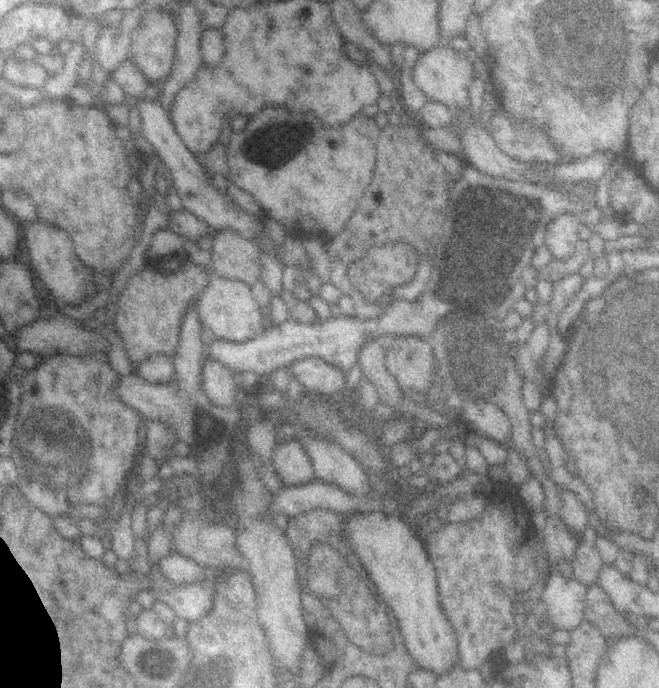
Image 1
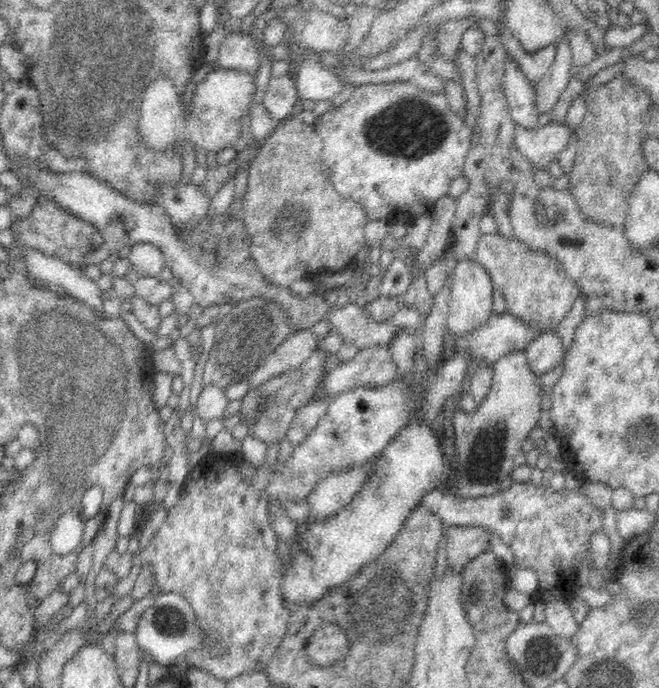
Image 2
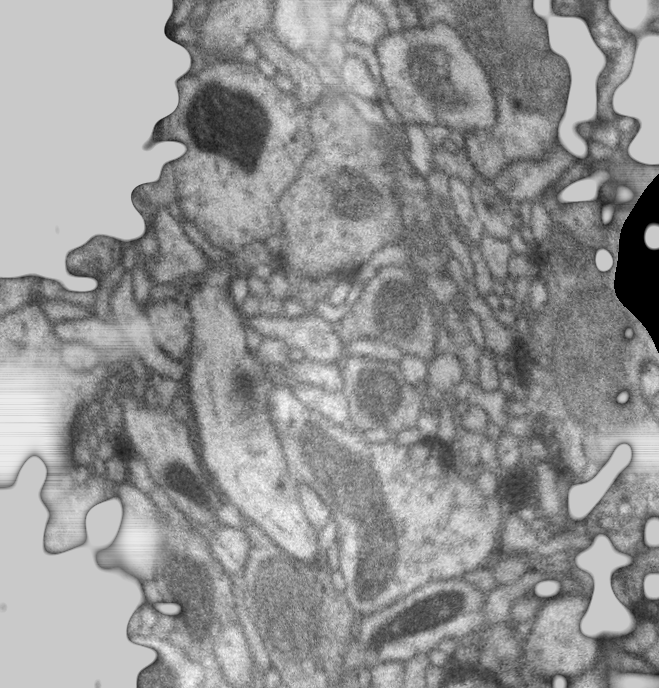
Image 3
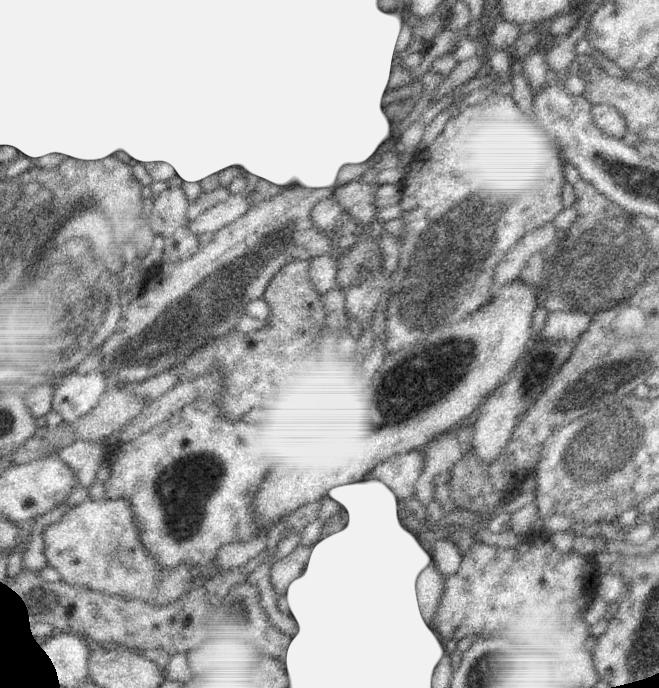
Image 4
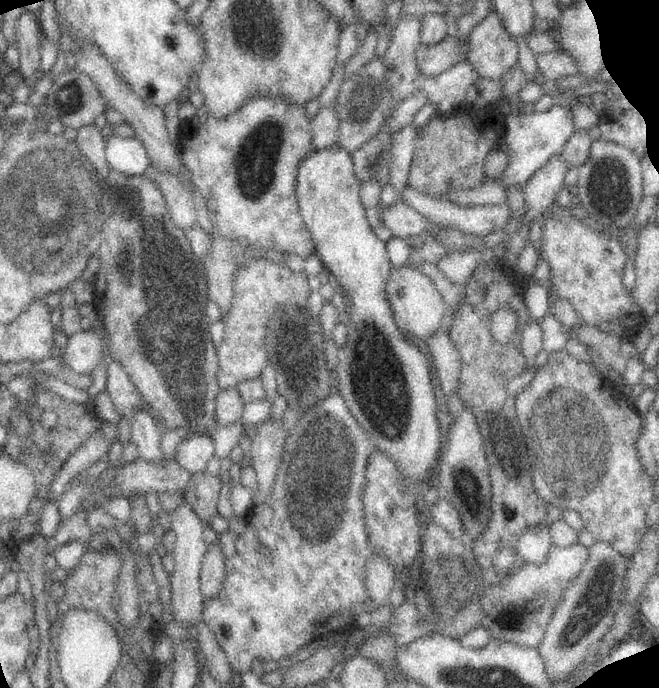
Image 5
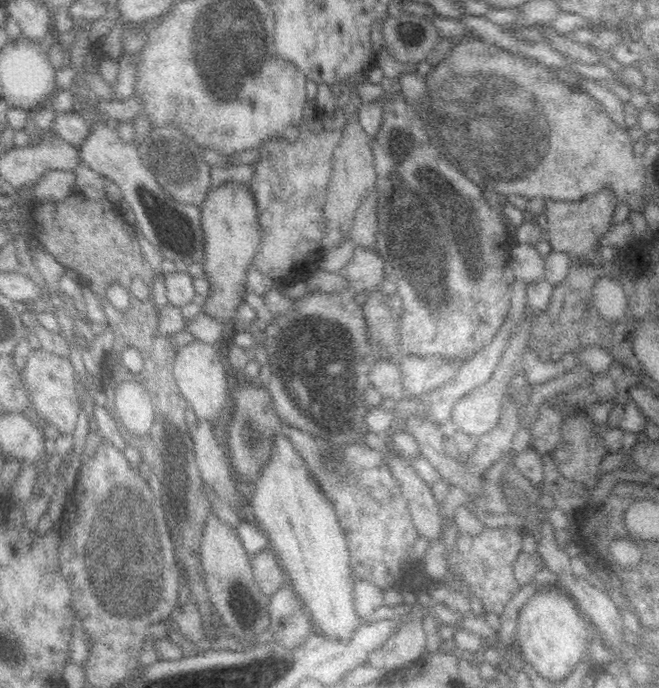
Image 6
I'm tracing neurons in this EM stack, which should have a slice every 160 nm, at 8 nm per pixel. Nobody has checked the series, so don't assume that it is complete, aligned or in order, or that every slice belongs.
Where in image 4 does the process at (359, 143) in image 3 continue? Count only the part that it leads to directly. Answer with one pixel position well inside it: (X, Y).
(275, 365)

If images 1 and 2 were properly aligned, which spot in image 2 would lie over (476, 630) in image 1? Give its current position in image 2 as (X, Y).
(225, 634)

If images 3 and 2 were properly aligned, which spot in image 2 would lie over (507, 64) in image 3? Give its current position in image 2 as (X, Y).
(105, 108)

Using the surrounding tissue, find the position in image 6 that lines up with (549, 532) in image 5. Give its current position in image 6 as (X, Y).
(176, 634)

